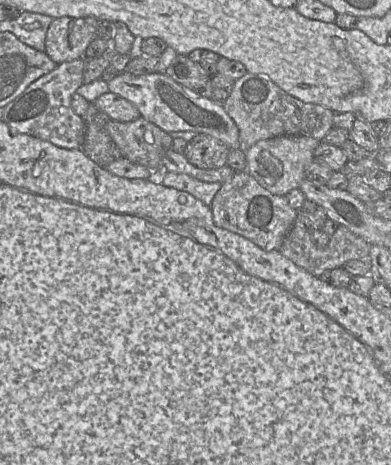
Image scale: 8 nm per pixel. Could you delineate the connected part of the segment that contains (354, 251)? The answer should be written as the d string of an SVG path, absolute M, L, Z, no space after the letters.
M297 218L278 250L294 264L319 278L324 272L343 267L348 261L370 259L370 248L371 245L367 241L344 225L338 226L327 246L318 247L311 240L311 231Z

